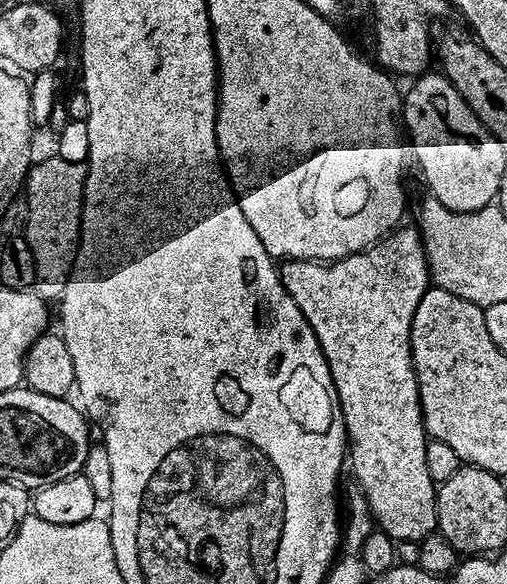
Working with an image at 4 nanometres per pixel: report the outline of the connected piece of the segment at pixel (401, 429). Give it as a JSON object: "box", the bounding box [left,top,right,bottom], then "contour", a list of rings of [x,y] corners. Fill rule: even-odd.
{"box":[278,226,437,541],"contour":[[[418,226],[402,227],[383,236],[378,243],[343,259],[334,262],[287,261],[278,268],[278,273],[289,297],[297,301],[301,313],[309,321],[327,358],[343,423],[347,427],[349,467],[355,470],[358,490],[367,500],[374,526],[390,539],[418,541],[436,530],[437,485],[429,477],[425,465],[425,445],[429,436],[423,426],[419,386],[415,366],[411,364],[411,326],[413,313],[417,313],[417,305],[421,305],[421,297],[425,297],[432,277],[427,265],[427,248],[423,246]]]}

